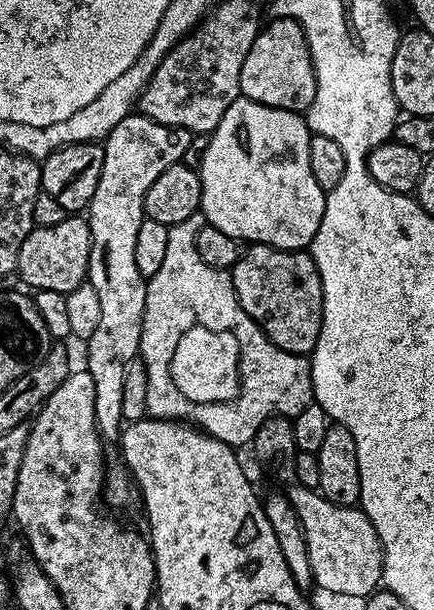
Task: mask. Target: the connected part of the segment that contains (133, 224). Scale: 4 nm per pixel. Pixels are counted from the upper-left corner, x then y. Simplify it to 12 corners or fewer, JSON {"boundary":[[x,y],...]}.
{"boundary":[[133,111],[108,130],[87,220],[95,423],[123,428],[147,278],[135,267],[147,187],[194,134]]}

